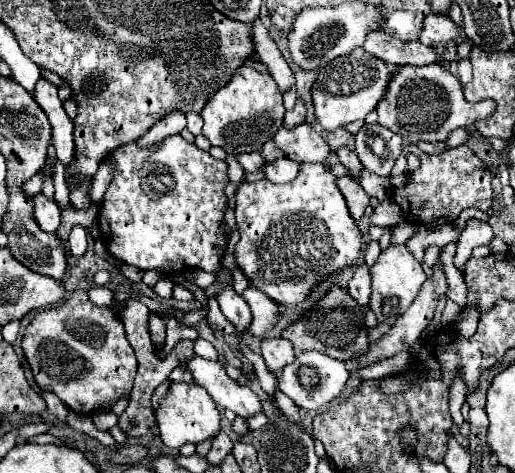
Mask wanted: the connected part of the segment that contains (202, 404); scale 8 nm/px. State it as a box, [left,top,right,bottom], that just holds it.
[155,381,221,449]

